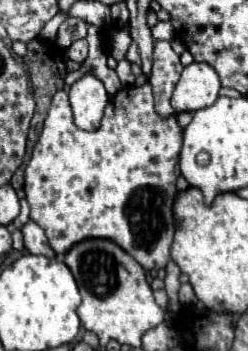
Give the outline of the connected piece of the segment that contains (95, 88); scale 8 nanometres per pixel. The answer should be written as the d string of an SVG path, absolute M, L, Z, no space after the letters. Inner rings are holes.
M85 75L75 85L71 85L69 103L73 109L73 121L79 129L99 129L103 109L107 105L107 91L97 77Z

